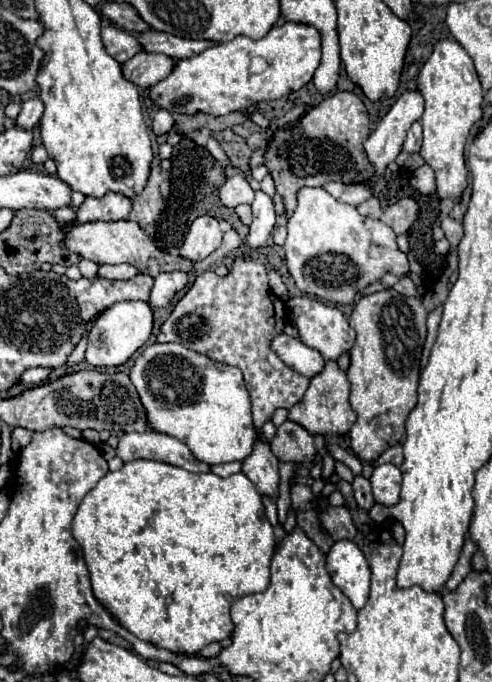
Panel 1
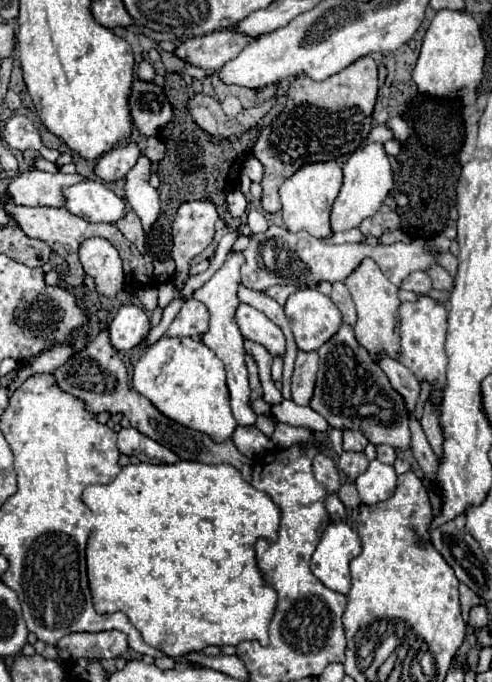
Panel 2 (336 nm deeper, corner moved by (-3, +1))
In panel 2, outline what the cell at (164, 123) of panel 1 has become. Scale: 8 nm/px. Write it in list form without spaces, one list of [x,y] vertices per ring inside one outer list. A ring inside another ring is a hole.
[[[135,79],[131,85],[129,109],[133,125],[147,137],[155,135],[173,117],[171,105],[163,89],[157,87],[155,83],[147,83],[141,79]]]

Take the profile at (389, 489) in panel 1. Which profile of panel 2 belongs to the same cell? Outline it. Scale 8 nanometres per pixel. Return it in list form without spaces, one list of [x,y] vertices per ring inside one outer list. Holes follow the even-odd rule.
[[[377,459],[369,463],[369,467],[355,479],[355,487],[365,505],[375,505],[393,495],[397,487],[397,475],[391,465],[385,465]]]

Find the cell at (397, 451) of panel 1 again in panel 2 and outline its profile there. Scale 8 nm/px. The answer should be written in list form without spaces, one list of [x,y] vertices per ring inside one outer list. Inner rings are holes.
[[[377,445],[377,459],[381,463],[393,465],[393,461],[395,461],[395,449],[389,447],[389,445]]]

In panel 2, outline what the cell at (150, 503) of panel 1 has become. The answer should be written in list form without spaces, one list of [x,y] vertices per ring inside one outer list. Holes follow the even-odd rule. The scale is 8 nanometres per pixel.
[[[179,461],[173,465],[153,465],[153,463],[137,463],[137,465],[127,465],[123,471],[117,475],[115,481],[107,485],[89,485],[83,491],[83,501],[85,505],[95,513],[97,517],[97,527],[93,529],[89,541],[87,541],[87,573],[89,573],[89,587],[93,595],[93,605],[99,613],[115,613],[121,611],[129,617],[129,621],[137,627],[141,633],[143,641],[149,643],[151,647],[163,651],[169,657],[181,657],[187,653],[203,651],[207,645],[239,645],[241,641],[259,641],[261,645],[269,645],[269,623],[277,607],[277,591],[269,585],[265,585],[263,573],[257,567],[255,559],[255,541],[259,537],[277,539],[277,529],[281,521],[281,509],[273,503],[269,495],[263,491],[257,491],[253,485],[249,485],[241,473],[233,465],[205,465],[197,461]]]

